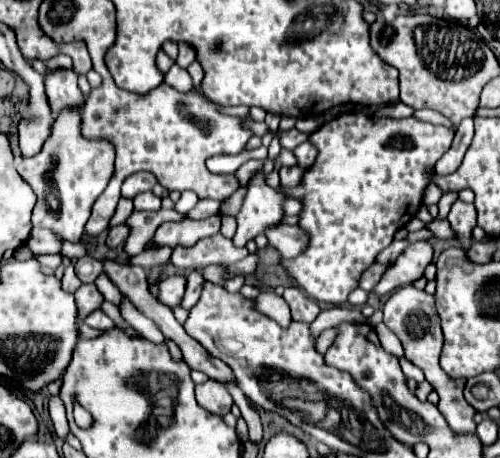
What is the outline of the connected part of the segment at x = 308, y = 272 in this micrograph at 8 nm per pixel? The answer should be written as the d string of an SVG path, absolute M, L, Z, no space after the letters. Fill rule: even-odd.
M364 112L342 114L320 126L316 132L312 132L308 136L308 142L314 144L318 150L316 162L310 166L310 170L304 172L298 186L280 186L286 198L296 198L302 202L304 208L300 212L298 226L308 234L308 246L302 250L300 256L280 260L286 274L294 278L296 284L302 286L314 300L332 304L346 302L348 294L358 286L360 274L370 264L374 264L376 254L392 242L396 230L400 230L410 218L416 216L426 186L424 172L426 168L434 166L440 154L444 154L450 148L452 136L454 130L422 122L416 118L372 118ZM397 135L406 138L406 146L394 146L394 150L398 152L388 152L386 144L394 144L394 137Z

